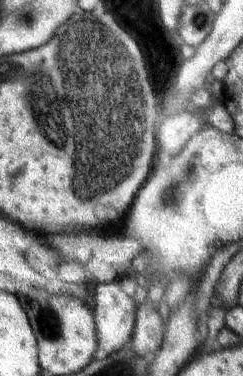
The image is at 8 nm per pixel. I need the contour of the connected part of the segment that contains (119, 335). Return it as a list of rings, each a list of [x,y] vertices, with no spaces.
[[[117,281],[96,286],[94,323],[99,350],[107,354],[129,346],[136,317],[132,296],[127,295]]]

